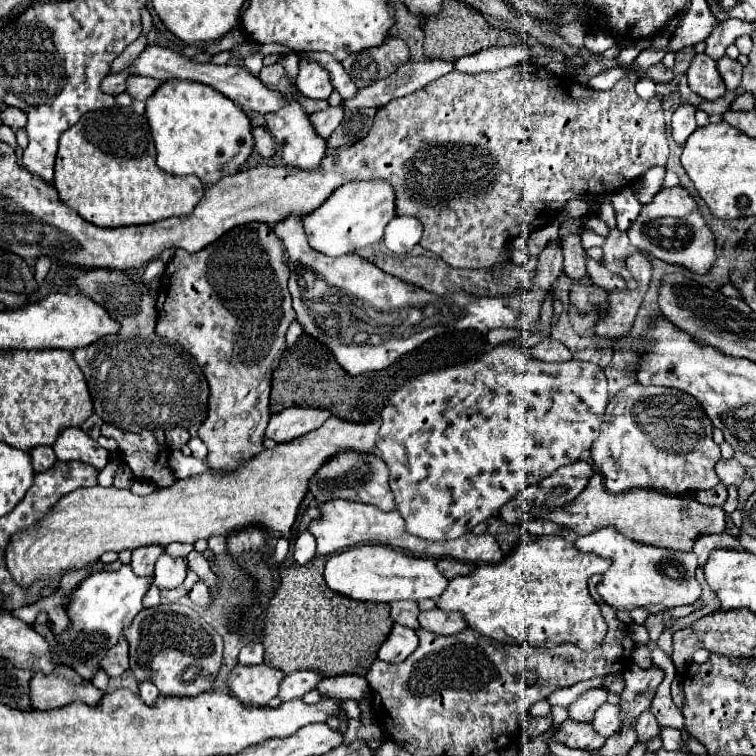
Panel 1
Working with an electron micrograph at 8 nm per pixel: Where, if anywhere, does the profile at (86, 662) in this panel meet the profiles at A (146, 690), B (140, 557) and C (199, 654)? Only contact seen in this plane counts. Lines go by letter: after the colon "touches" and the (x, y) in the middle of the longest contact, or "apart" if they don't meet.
A: apart
B: touches (139, 575)
C: touches (131, 621)

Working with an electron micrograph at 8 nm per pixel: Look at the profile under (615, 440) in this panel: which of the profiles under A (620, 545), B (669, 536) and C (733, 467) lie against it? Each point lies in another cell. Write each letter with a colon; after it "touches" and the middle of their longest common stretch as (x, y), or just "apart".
A: apart
B: touches (645, 488)
C: touches (716, 472)

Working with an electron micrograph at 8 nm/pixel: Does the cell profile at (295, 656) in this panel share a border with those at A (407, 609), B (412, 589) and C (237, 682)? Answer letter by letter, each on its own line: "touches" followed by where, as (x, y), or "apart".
A: touches (390, 614)
B: touches (345, 595)
C: touches (275, 668)

